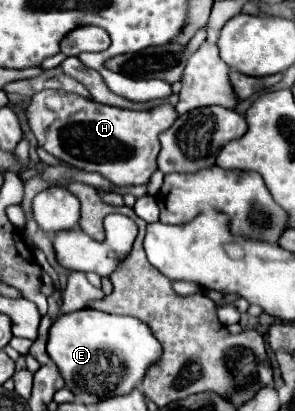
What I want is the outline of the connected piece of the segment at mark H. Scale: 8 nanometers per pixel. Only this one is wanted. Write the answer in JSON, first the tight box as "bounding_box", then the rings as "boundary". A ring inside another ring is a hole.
{"bounding_box":[26,90,178,180],"boundary":[[[42,90],[32,96],[26,108],[30,130],[36,134],[38,144],[58,160],[76,166],[86,172],[98,172],[112,180],[150,180],[160,152],[158,136],[168,130],[178,112],[172,104],[160,104],[148,112],[122,110],[106,106],[90,98],[72,98],[74,94],[64,90]],[[70,96],[70,98],[64,98]],[[64,100],[64,102],[62,102]],[[74,108],[82,108],[74,112]]]}

